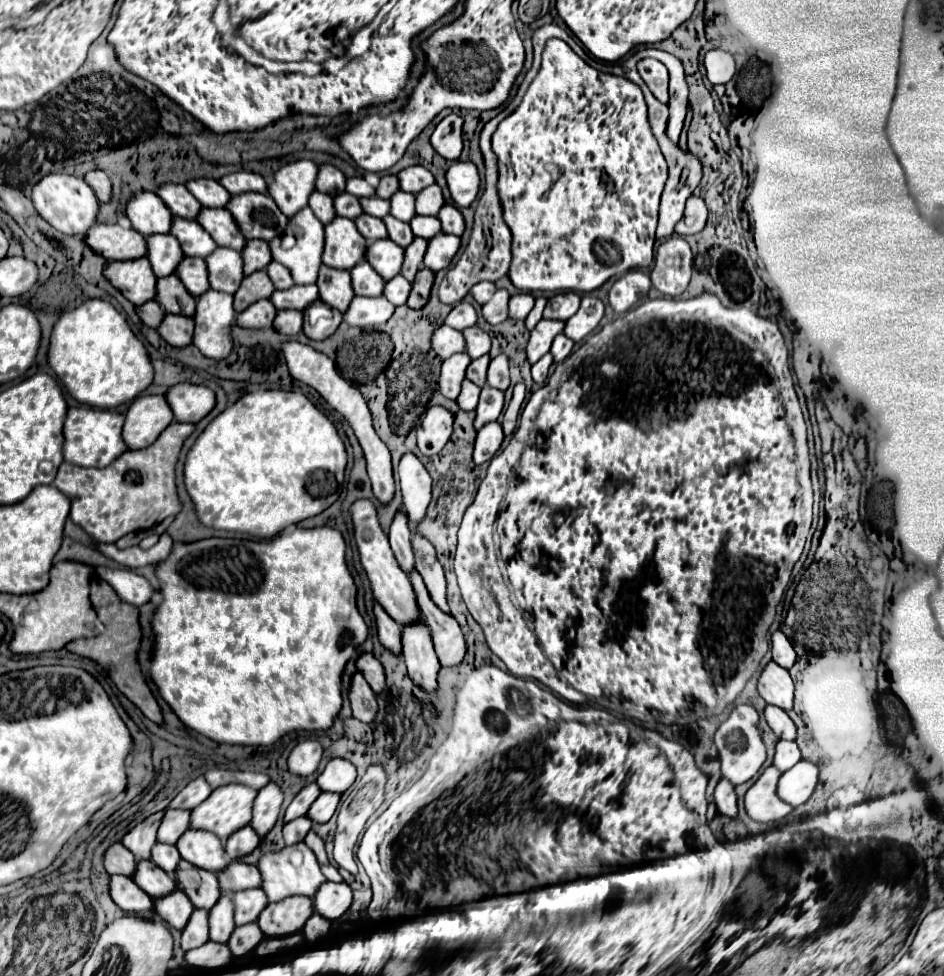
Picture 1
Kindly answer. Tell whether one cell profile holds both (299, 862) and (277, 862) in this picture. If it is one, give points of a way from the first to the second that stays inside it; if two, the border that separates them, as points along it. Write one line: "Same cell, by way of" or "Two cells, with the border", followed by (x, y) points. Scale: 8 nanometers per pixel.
Same cell, by way of (293, 855)

